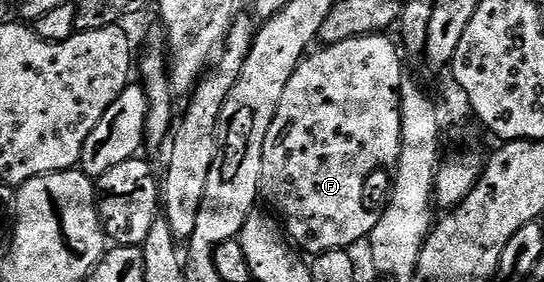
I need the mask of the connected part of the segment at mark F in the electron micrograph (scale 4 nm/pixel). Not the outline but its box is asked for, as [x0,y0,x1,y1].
[261,35,405,255]

